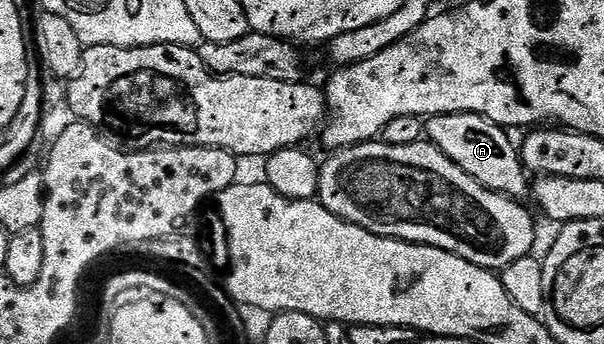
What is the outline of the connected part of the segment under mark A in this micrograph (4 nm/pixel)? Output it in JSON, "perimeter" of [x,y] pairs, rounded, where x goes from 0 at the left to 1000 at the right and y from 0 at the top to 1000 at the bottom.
{"perimeter":[[[755,326],[745,337],[714,337],[704,349],[704,395],[709,416],[720,422],[753,483],[765,488],[780,517],[786,517],[801,547],[851,576],[874,573],[879,523],[863,474],[858,422],[841,381],[828,360],[816,360],[803,337],[778,326]]]}

